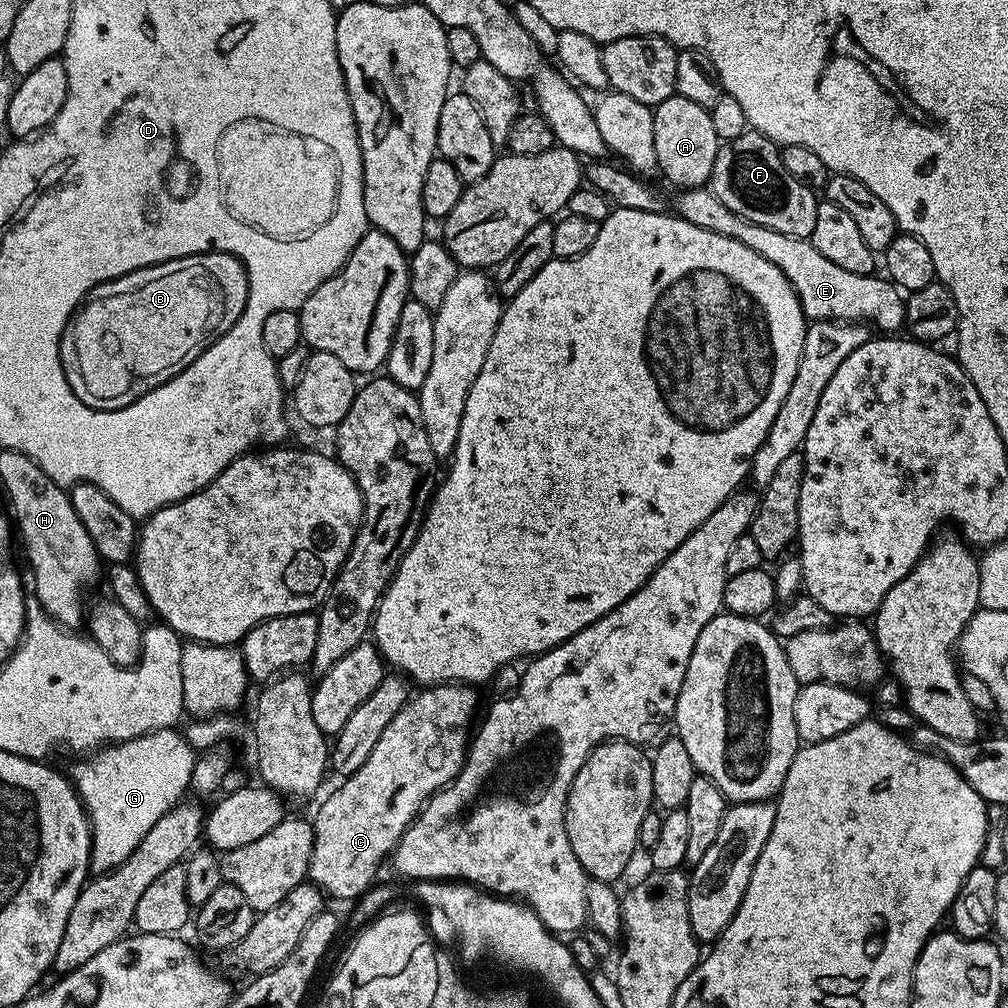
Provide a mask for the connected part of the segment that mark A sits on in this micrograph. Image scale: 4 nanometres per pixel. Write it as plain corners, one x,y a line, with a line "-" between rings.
673,94
661,104
655,105
652,117
659,175
677,184
680,190
705,187
712,179
714,158
722,143
714,134
714,122
710,122
709,109
698,106
698,102
690,102
690,98

